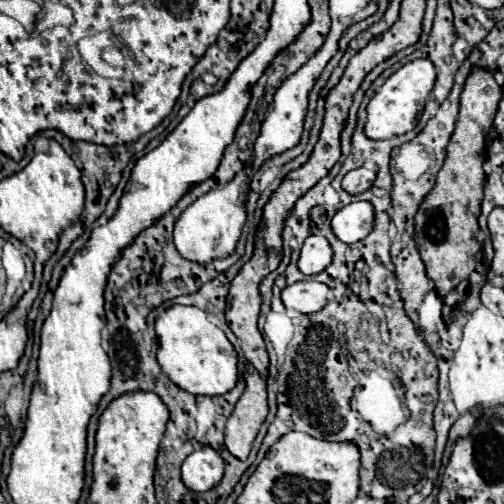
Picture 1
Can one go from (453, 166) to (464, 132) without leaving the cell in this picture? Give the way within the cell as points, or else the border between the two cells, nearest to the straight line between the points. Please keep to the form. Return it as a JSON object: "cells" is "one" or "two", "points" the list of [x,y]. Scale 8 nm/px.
{"cells":"one","points":[[464,153]]}

